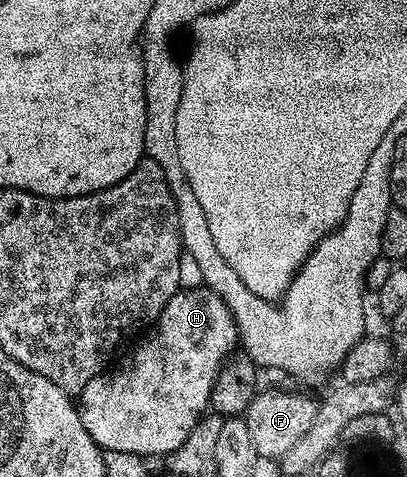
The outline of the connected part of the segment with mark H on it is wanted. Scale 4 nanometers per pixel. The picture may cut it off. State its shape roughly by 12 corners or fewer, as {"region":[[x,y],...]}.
{"region":[[179,289],[154,335],[77,403],[103,451],[169,456],[239,345],[232,312]]}

